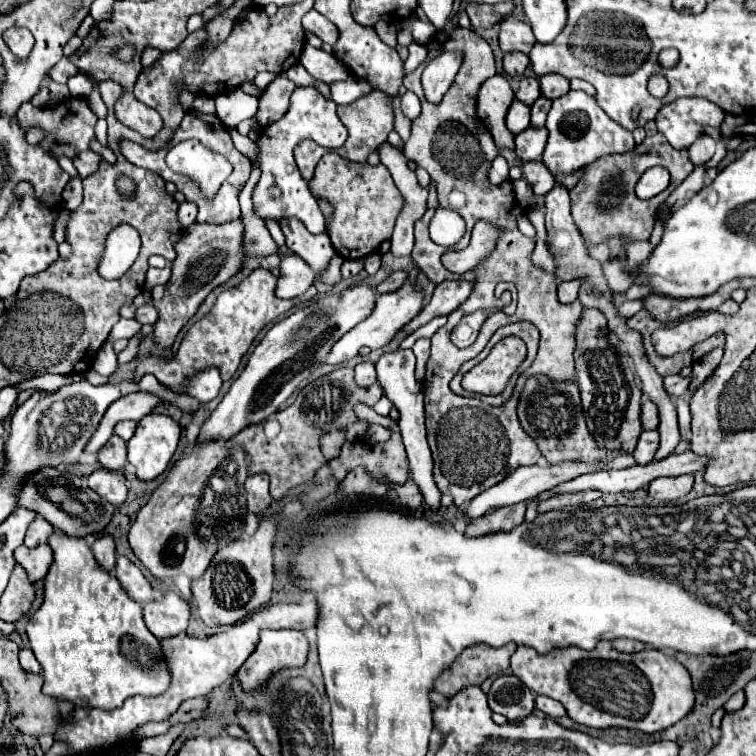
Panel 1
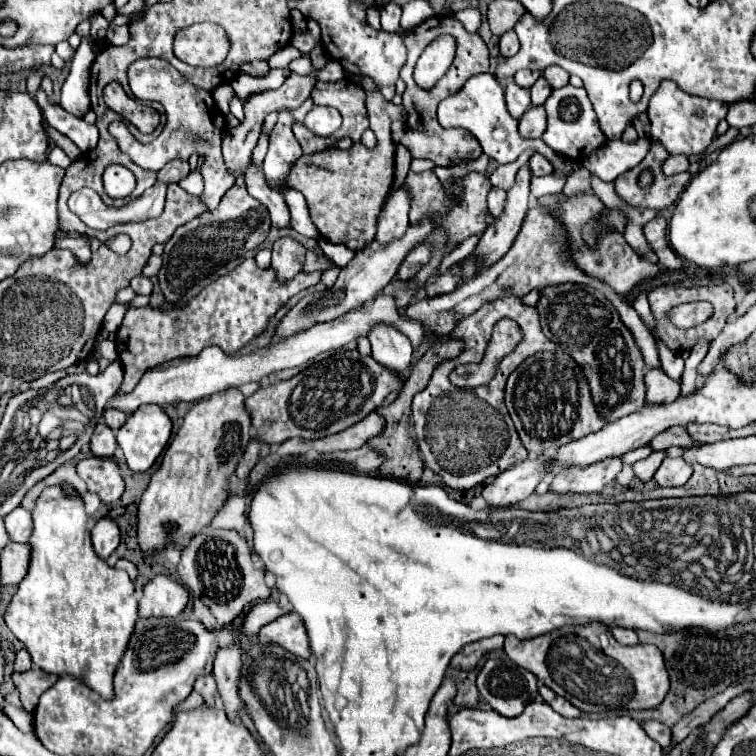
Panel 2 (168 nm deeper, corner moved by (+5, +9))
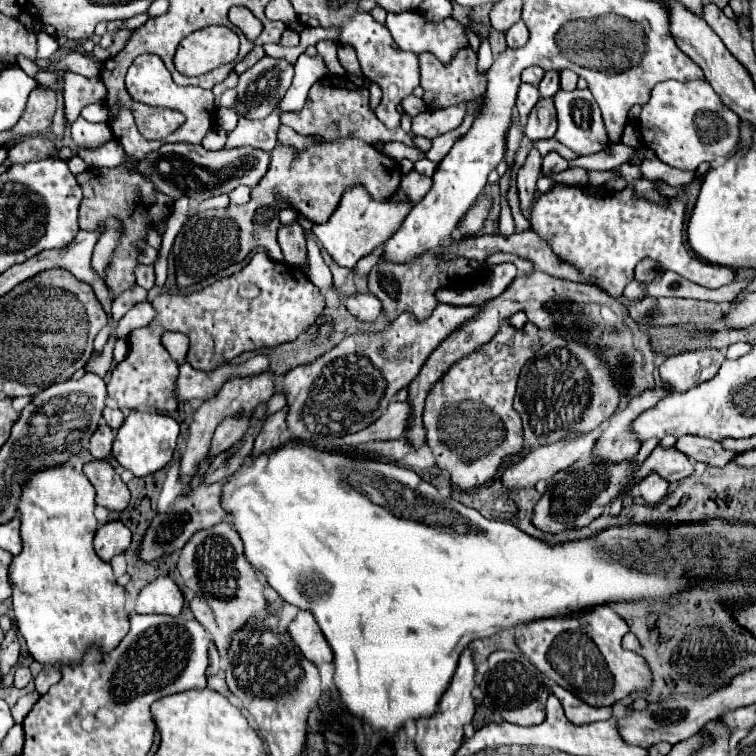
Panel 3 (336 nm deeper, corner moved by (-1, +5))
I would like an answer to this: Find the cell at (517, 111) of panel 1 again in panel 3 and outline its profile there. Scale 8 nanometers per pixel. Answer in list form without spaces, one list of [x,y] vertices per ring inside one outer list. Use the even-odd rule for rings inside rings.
[[[521,84],[519,86],[519,94],[517,94],[517,110],[519,110],[519,116],[527,118],[529,112],[535,108],[535,104],[539,102],[539,92],[537,92],[537,86],[531,86],[531,84]]]

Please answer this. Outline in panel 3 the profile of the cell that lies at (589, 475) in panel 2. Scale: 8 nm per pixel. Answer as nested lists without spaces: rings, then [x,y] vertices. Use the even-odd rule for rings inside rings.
[[[657,386],[653,388],[653,392],[645,392],[645,396],[637,396],[637,400],[631,400],[625,410],[617,412],[609,422],[605,422],[593,452],[601,456],[603,462],[609,464],[631,462],[637,456],[641,444],[635,436],[629,436],[629,420],[637,418],[643,410],[653,408],[653,404],[657,404],[657,400],[663,398],[665,394],[667,388]]]

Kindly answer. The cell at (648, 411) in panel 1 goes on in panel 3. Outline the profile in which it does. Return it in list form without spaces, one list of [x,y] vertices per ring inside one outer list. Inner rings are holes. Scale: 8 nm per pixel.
[[[715,348],[669,356],[657,368],[659,384],[667,386],[669,392],[685,392],[705,380],[711,380],[717,374],[723,360],[723,352]]]

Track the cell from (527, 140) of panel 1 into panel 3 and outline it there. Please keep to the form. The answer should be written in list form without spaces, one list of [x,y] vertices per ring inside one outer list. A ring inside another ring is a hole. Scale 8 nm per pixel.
[[[541,98],[537,102],[537,108],[529,114],[529,122],[525,126],[525,136],[529,140],[543,140],[543,138],[553,138],[557,130],[557,116],[555,116],[555,106],[553,98],[545,100]]]

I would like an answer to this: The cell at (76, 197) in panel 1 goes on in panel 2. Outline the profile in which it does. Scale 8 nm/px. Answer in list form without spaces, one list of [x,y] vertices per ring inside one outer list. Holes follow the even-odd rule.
[[[55,146],[55,148],[51,150],[51,154],[49,154],[49,162],[55,164],[55,166],[61,166],[61,168],[67,168],[67,166],[71,164],[71,160],[67,158],[67,154],[65,154],[59,146]]]

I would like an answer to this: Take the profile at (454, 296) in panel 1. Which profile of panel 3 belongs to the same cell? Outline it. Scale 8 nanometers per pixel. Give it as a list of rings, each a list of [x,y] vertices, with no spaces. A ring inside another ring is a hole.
[[[531,150],[523,168],[517,172],[517,192],[519,192],[519,208],[525,212],[531,208],[537,192],[537,180],[541,176],[541,156],[537,150]]]

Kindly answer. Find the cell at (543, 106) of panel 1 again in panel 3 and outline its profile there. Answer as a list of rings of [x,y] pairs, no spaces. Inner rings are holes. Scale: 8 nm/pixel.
[[[545,72],[541,84],[539,84],[539,94],[543,98],[553,98],[559,90],[559,74],[557,72]]]

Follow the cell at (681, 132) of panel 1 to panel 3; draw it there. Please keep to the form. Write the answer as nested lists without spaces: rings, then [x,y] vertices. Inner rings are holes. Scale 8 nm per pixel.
[[[667,80],[653,88],[651,100],[643,106],[637,130],[647,148],[655,150],[657,158],[673,168],[695,170],[703,162],[713,162],[727,156],[739,142],[741,118],[721,104],[709,82],[677,82]]]

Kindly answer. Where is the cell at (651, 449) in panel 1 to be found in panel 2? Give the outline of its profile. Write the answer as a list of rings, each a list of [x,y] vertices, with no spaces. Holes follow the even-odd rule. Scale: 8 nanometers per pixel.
[[[673,426],[673,428],[657,434],[651,440],[651,446],[653,446],[653,450],[669,450],[673,446],[677,446],[677,448],[693,448],[693,446],[699,446],[699,442],[691,440],[691,436],[687,434],[687,428]]]

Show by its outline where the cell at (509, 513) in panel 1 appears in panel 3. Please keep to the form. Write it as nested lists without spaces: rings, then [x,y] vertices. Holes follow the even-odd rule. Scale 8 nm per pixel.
[[[593,430],[593,432],[585,434],[585,436],[569,436],[569,440],[561,440],[561,442],[557,442],[557,444],[547,444],[547,446],[535,448],[533,452],[525,454],[523,458],[519,458],[517,462],[513,462],[513,464],[509,464],[509,466],[505,468],[505,472],[503,472],[503,476],[501,476],[503,486],[505,486],[507,490],[513,490],[513,488],[517,488],[517,490],[527,490],[527,488],[535,488],[535,484],[537,484],[539,480],[551,480],[557,472],[561,472],[561,470],[573,466],[579,458],[589,456],[591,450],[593,450],[593,444],[595,444],[595,440],[597,440],[597,436],[599,436],[599,430]]]

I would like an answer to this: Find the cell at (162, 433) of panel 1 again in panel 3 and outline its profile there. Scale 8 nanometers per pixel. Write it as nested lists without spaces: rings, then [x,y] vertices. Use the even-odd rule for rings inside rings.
[[[105,408],[103,418],[113,430],[121,426],[113,442],[113,456],[123,468],[131,470],[135,476],[149,476],[161,470],[171,460],[173,450],[175,450],[175,440],[179,436],[179,424],[169,414],[147,414],[147,412],[135,410],[125,418],[125,414],[117,408],[115,410]]]

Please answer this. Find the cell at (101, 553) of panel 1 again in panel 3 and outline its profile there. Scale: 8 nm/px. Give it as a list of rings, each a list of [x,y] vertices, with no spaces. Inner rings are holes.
[[[119,522],[103,524],[95,534],[95,552],[101,560],[109,562],[115,554],[123,554],[131,544],[131,530]]]

